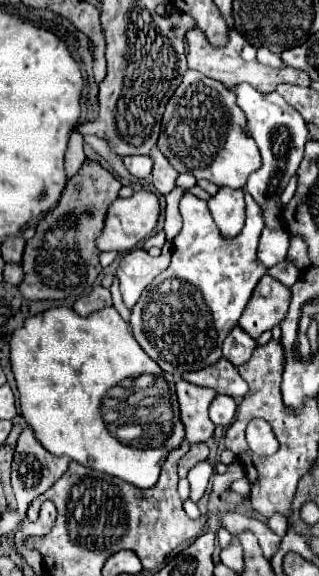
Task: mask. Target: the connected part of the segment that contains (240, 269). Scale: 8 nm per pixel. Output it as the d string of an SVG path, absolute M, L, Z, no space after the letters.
M185 192L181 198L181 216L183 228L173 240L173 258L171 266L161 272L147 290L143 290L139 302L133 306L131 326L133 336L141 344L141 348L161 366L161 370L169 374L183 374L191 370L201 370L215 364L221 358L221 344L231 328L237 326L237 320L243 314L247 300L259 278L267 268L257 260L257 242L263 230L263 208L245 193L246 220L243 230L235 238L223 238L213 222L211 210L205 200Z

